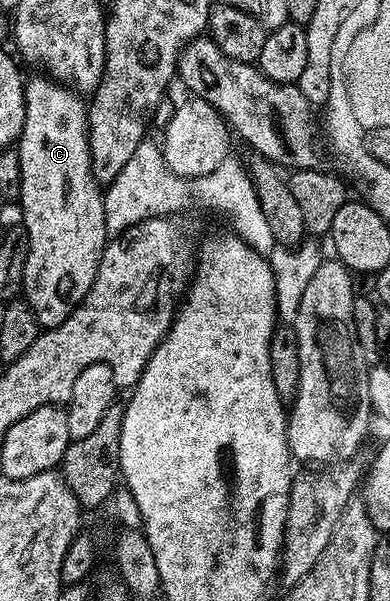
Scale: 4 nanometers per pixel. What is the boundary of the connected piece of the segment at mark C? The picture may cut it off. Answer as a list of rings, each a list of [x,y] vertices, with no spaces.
[[[36,74],[24,85],[24,125],[18,141],[22,162],[22,190],[18,207],[24,215],[22,226],[28,235],[28,257],[24,267],[23,299],[32,308],[41,329],[57,328],[86,298],[96,277],[98,262],[110,237],[103,210],[104,192],[92,177],[90,146],[88,145],[88,109],[85,101],[73,89]]]

